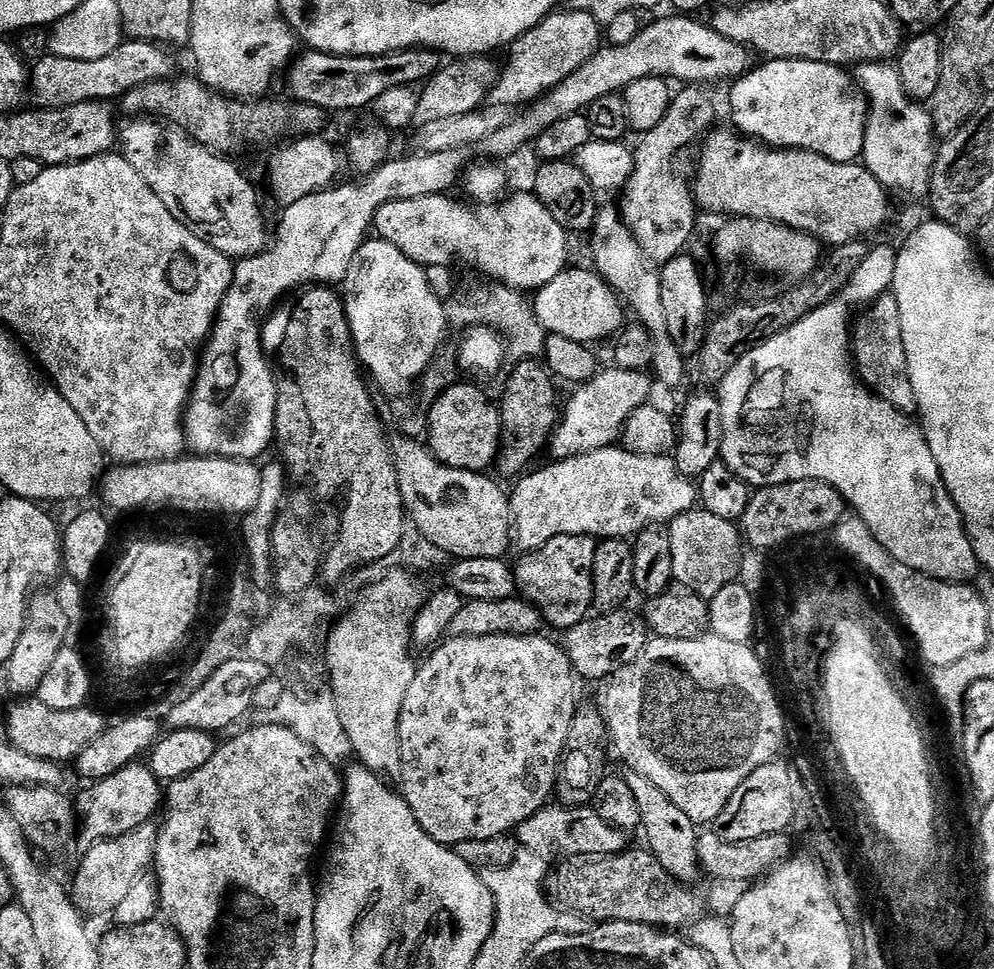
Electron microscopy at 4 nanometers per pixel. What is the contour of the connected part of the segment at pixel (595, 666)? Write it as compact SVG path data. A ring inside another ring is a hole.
M612 610L607 614L592 614L578 622L578 626L563 633L562 647L570 658L577 677L588 680L607 681L618 668L625 668L647 646L650 625L643 615L625 610ZM600 615L600 616L596 616Z

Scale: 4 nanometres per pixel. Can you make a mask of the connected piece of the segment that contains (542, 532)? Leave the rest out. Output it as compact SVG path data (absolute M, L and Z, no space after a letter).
M613 446L565 460L552 460L545 468L539 468L521 475L515 481L516 489L510 492L514 544L524 554L546 546L550 538L559 536L590 536L606 540L632 538L646 526L668 524L674 518L693 511L698 504L698 488L693 477L684 476L671 455L634 454L623 446Z

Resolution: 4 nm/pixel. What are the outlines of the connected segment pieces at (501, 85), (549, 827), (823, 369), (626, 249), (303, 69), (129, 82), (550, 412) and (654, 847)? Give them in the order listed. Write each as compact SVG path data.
M564 11L551 12L545 20L538 22L538 26L534 26L526 34L522 34L510 45L512 57L508 60L508 66L506 64L503 67L500 81L494 86L490 97L492 104L505 104L507 108L514 110L518 108L518 104L526 106L531 102L539 101L549 92L553 92L559 84L566 82L566 78L570 78L570 74L574 74L574 70L586 66L586 62L590 62L590 58L594 58L594 54L602 47L602 25L599 19L590 12Z
M546 806L538 810L526 822L522 822L514 833L521 849L538 854L538 858L551 861L552 856L584 856L580 858L599 858L617 856L629 847L629 833L615 828L606 818L596 813L592 806Z
M831 302L806 314L796 325L782 330L777 336L770 337L764 343L750 350L718 385L720 397L720 409L722 410L722 450L720 455L725 464L734 470L749 486L769 488L786 482L802 482L803 480L821 480L837 488L845 501L853 511L867 525L874 534L879 544L903 565L910 566L915 572L921 572L926 576L932 576L937 580L949 582L964 582L976 570L978 561L976 551L973 548L972 539L968 535L964 525L964 517L952 501L941 468L933 451L930 450L929 442L924 436L923 427L907 413L900 412L897 408L890 407L882 397L876 395L871 388L867 388L861 381L852 355L852 338L850 335L850 320L848 324L848 308L839 302Z
M604 206L599 209L596 224L590 231L590 238L592 238L592 256L596 259L595 271L599 272L601 278L611 288L616 289L621 297L626 298L627 307L631 311L632 308L636 311L635 319L652 333L656 347L653 358L654 372L655 370L657 372L655 375L667 384L674 380L678 386L683 385L686 357L668 332L668 319L662 304L664 290L662 272L657 261L649 253L649 257L644 253L644 248L640 245L641 237L625 224L619 207L606 208Z
M403 48L379 56L336 56L332 52L308 50L291 65L292 92L302 104L317 104L327 113L371 109L372 103L394 86L423 85L442 67L441 53L434 48Z
M125 39L123 44L114 50L114 54L106 54L106 58L94 58L94 62L82 62L82 58L62 58L49 54L46 58L35 61L30 68L30 92L41 109L65 108L66 106L78 106L78 102L119 101L130 90L138 86L146 86L155 80L170 80L177 75L176 60L171 56L167 47L154 44L150 40Z
M526 358L511 374L504 388L504 401L499 401L500 409L500 454L498 468L511 478L527 473L537 463L536 455L549 447L562 416L562 400L556 397L557 381L547 367L537 359Z
M629 771L626 776L628 785L634 790L634 798L638 798L638 814L640 815L640 828L644 836L648 839L647 851L652 853L658 862L662 862L662 867L670 870L674 878L678 878L689 886L695 885L695 880L702 876L700 859L698 858L698 838L700 832L696 821L686 814L686 810L678 810L650 778L642 778L642 774Z

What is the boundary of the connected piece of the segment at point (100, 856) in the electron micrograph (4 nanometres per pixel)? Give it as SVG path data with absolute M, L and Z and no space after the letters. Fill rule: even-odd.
M149 822L130 830L130 834L122 834L113 840L98 840L91 845L92 849L85 854L76 877L70 883L70 895L81 912L115 913L118 902L122 902L130 891L130 885L138 882L140 875L153 867L157 831L157 825Z

